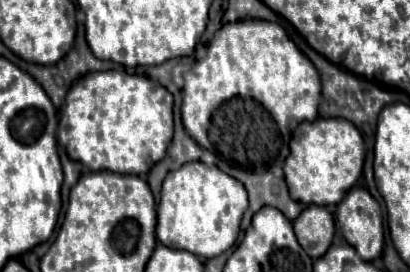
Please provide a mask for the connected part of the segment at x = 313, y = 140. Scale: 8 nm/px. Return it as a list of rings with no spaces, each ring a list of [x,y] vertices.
[[[319,118],[315,122],[299,124],[299,128],[293,132],[289,148],[291,154],[283,166],[285,180],[291,198],[303,204],[339,204],[339,200],[343,200],[343,196],[351,190],[363,172],[363,138],[359,130],[343,118]]]

